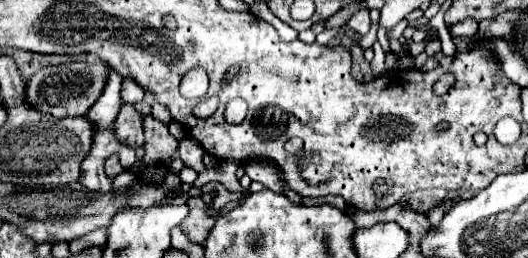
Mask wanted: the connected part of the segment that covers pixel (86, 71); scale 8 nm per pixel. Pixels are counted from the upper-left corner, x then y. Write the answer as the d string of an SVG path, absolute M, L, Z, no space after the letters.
M70 61L58 67L44 67L28 79L26 97L30 103L38 103L38 111L50 113L52 117L80 117L88 113L88 107L92 107L92 103L100 97L100 91L104 91L104 75L108 75L108 65L102 61L98 61L98 65Z

